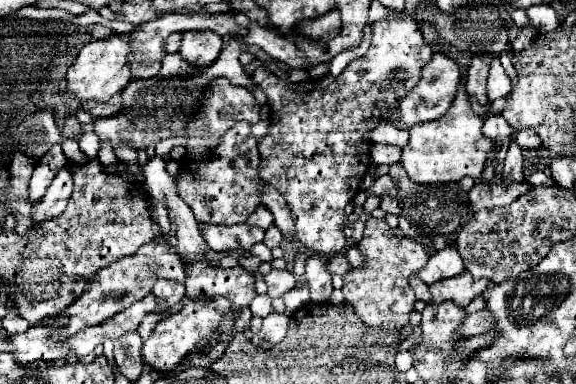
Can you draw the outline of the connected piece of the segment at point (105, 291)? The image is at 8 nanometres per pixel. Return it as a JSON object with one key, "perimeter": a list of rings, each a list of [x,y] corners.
{"perimeter":[[[151,241],[151,243],[145,243],[143,247],[139,247],[139,251],[135,255],[129,255],[129,257],[123,257],[123,259],[117,259],[113,261],[111,265],[99,269],[89,285],[85,287],[83,295],[71,303],[69,309],[61,311],[59,315],[53,315],[53,317],[45,317],[41,321],[41,325],[53,325],[57,319],[61,317],[67,317],[77,321],[77,331],[85,329],[85,327],[91,327],[91,325],[99,325],[103,323],[105,319],[113,317],[115,313],[123,311],[125,307],[129,307],[131,303],[135,301],[141,301],[143,297],[147,297],[155,285],[155,281],[159,277],[163,279],[173,279],[173,281],[179,281],[179,283],[185,283],[185,277],[187,277],[187,263],[177,255],[177,249],[175,247],[169,247],[165,243],[157,243],[157,241]]]}

